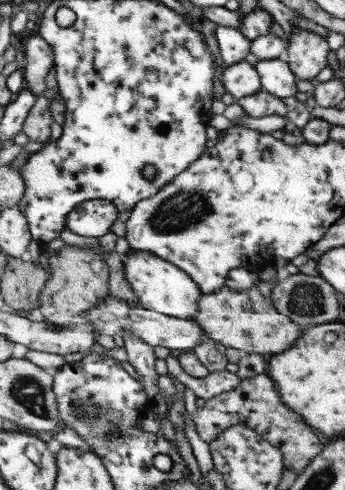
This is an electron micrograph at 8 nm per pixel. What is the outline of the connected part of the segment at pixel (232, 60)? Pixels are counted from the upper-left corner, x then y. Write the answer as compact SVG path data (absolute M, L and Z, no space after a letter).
M216 26L215 35L222 61L226 66L244 61L251 52L251 40L237 28Z

